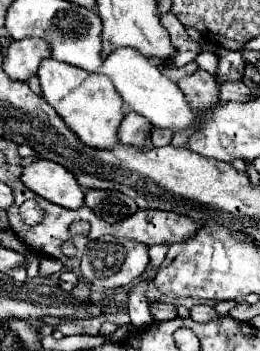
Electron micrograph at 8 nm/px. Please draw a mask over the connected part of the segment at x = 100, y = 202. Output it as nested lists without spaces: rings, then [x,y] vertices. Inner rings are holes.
[[[87,190],[85,206],[107,222],[121,222],[139,210],[131,196],[117,190]]]

